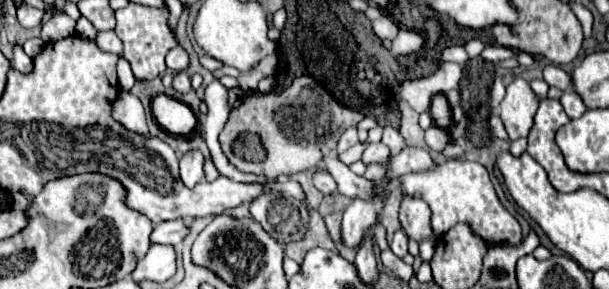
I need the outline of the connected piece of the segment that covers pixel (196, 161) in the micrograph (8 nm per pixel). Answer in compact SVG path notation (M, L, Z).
M188 151L180 159L180 177L186 187L194 187L204 177L204 155L200 151Z

